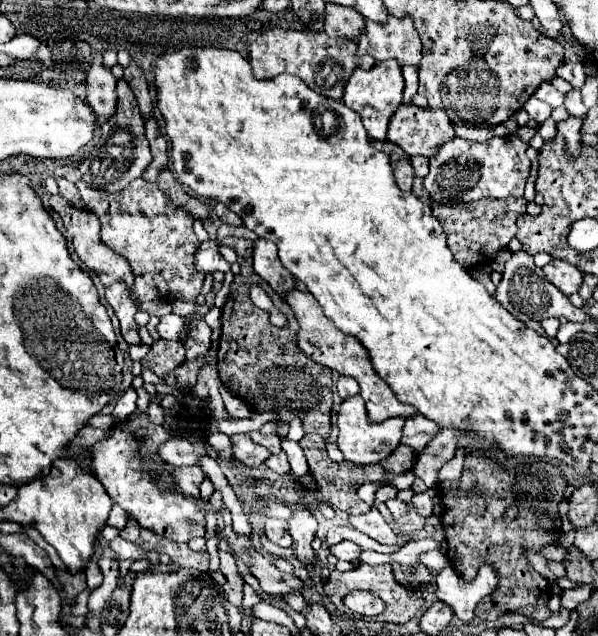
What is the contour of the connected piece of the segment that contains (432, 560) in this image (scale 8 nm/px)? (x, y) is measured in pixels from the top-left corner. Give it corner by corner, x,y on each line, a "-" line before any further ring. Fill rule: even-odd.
443,551
421,553
421,555
419,555
419,561
421,561
427,569
431,569
431,571
441,571
443,567
447,567
447,565
449,565
449,559
445,557
445,553
443,553

